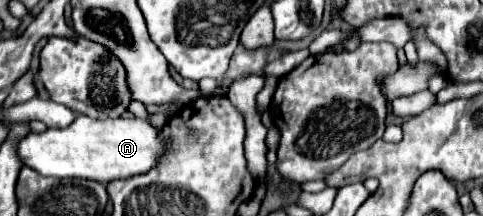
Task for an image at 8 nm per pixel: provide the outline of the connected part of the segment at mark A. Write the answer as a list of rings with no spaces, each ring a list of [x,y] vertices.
[[[84,114],[76,116],[76,120],[66,128],[46,128],[40,134],[28,132],[18,140],[18,156],[22,164],[38,174],[52,178],[86,178],[100,184],[150,170],[164,148],[166,142],[158,140],[158,128],[148,120],[94,120]]]

